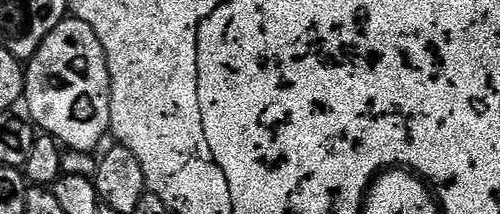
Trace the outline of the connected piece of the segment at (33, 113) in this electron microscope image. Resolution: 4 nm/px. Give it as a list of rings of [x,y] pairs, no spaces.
[[[67,16],[43,40],[43,44],[28,59],[25,71],[25,92],[23,106],[29,109],[28,117],[34,127],[57,139],[62,147],[70,150],[96,151],[96,146],[110,133],[111,120],[111,76],[107,68],[107,56],[99,36],[91,32],[91,24],[78,18]]]

